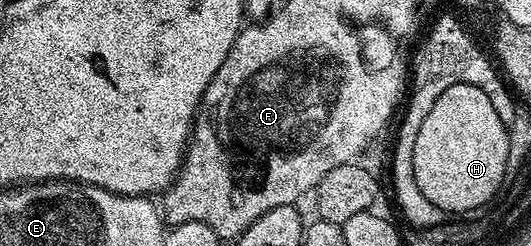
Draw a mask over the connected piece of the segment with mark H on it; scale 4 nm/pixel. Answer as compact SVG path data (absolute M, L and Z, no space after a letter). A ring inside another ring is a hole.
M455 84L447 88L447 92L435 100L431 112L427 112L423 128L419 128L419 136L415 136L415 144L411 147L411 169L423 196L439 208L458 212L480 205L488 207L497 190L502 189L508 148L509 130L503 120L499 120L499 112L495 112L491 100L487 100L487 92L471 84Z

